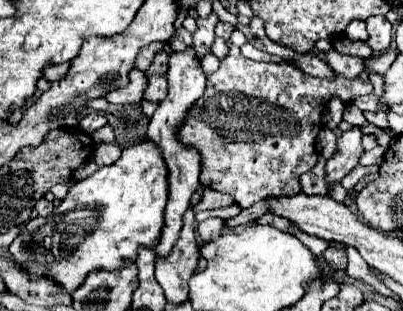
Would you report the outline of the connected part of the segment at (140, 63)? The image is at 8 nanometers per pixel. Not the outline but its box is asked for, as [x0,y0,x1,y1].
[134,44,162,70]

